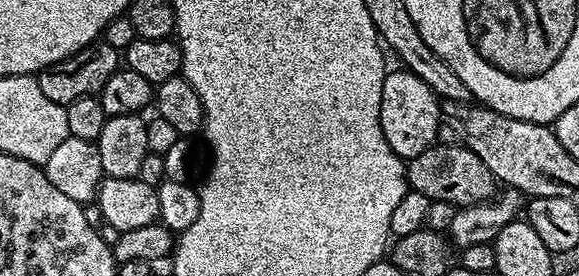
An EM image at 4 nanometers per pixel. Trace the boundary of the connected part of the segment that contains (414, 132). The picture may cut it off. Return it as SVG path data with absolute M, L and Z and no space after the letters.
M390 70L383 81L383 97L379 101L379 125L383 129L383 137L387 141L389 148L400 159L408 161L419 157L419 153L423 153L423 149L432 147L434 143L438 142L437 130L441 127L441 107L443 107L443 103L427 85L427 81L423 81L410 71L396 70Z

